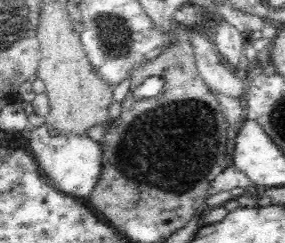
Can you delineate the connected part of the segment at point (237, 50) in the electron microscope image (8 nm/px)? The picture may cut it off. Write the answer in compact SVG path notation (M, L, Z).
M219 20L215 26L215 48L217 52L223 56L223 60L229 66L239 66L241 56L243 56L243 42L247 40L247 36L231 26L227 20Z

